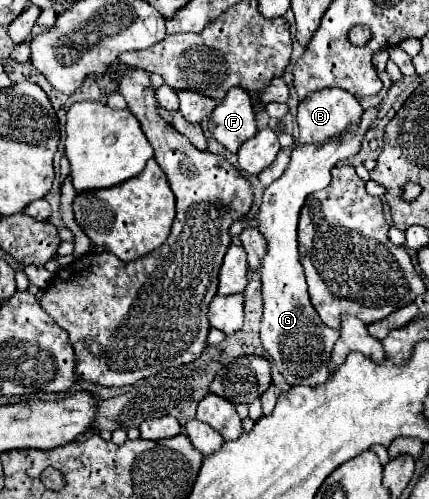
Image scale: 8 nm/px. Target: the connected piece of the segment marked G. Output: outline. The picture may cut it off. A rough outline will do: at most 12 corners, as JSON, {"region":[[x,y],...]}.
{"region":[[378,115],[296,145],[264,191],[260,339],[288,385],[324,383],[338,331],[316,317],[298,215]]}

